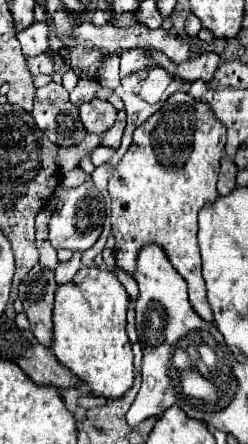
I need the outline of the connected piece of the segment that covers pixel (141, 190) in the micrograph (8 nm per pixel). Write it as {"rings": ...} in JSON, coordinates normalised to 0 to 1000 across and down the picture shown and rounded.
{"rings":[[[702,209],[637,255],[621,255],[597,273],[548,286],[524,336],[508,340],[435,408],[435,439],[452,448],[452,529],[468,534],[468,597],[516,619],[540,619],[565,556],[581,556],[589,547],[645,552],[694,601],[750,628],[766,682],[823,723],[863,723],[863,714],[831,673],[831,642],[806,601],[806,565],[790,538],[798,475],[839,457],[863,457],[879,444],[871,399],[887,381],[887,358],[903,354],[903,322],[911,286],[863,264],[855,245],[831,232],[774,223],[758,209]]]}

